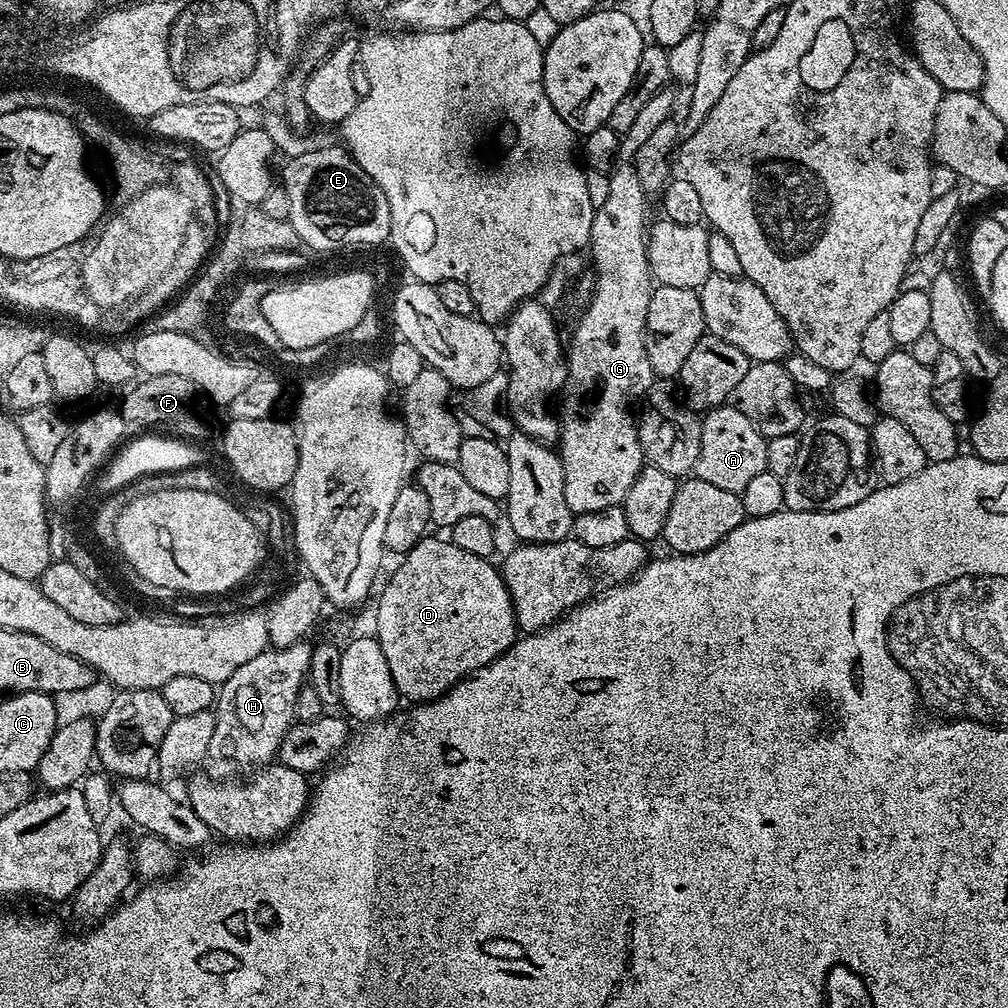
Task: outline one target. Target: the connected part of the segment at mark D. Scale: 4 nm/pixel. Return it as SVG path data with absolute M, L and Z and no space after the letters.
M429 534L424 539L419 540L409 552L403 553L400 565L396 568L396 573L384 584L384 589L380 592L380 601L376 604L376 629L374 635L377 642L382 646L382 654L386 654L386 663L390 666L390 678L394 678L394 686L401 697L404 696L408 702L427 702L438 700L444 693L450 691L459 680L465 676L475 674L480 668L484 668L490 662L494 662L511 644L515 644L518 639L518 629L516 627L516 615L512 609L512 599L506 590L506 584L501 569L496 568L491 563L489 557L469 554L466 550L454 546L451 539L439 540L435 534Z

